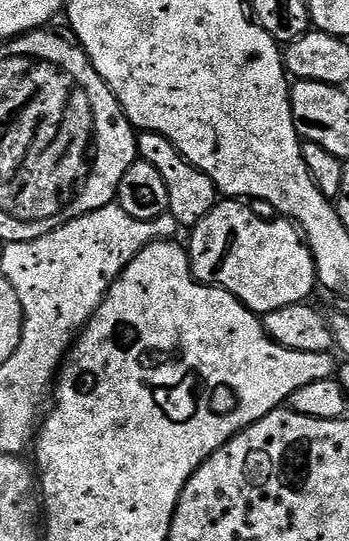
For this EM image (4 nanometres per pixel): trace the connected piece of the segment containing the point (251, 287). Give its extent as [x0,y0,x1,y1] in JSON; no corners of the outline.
[188,198,318,317]

